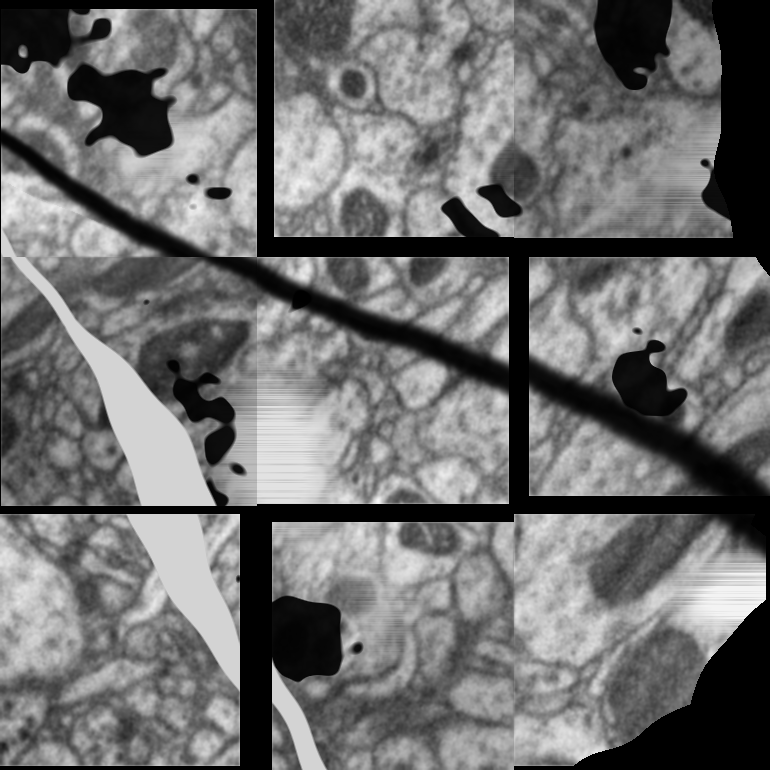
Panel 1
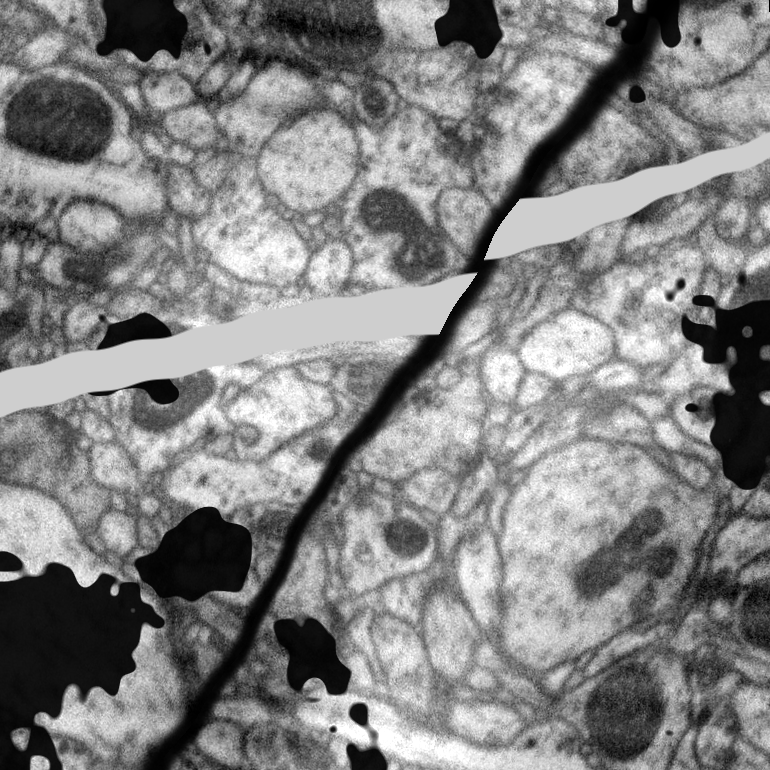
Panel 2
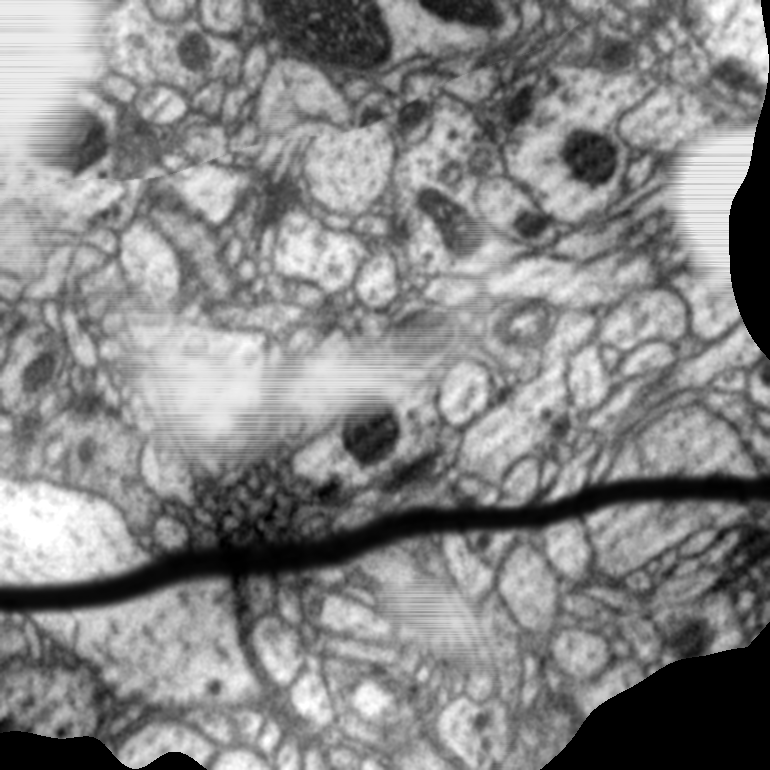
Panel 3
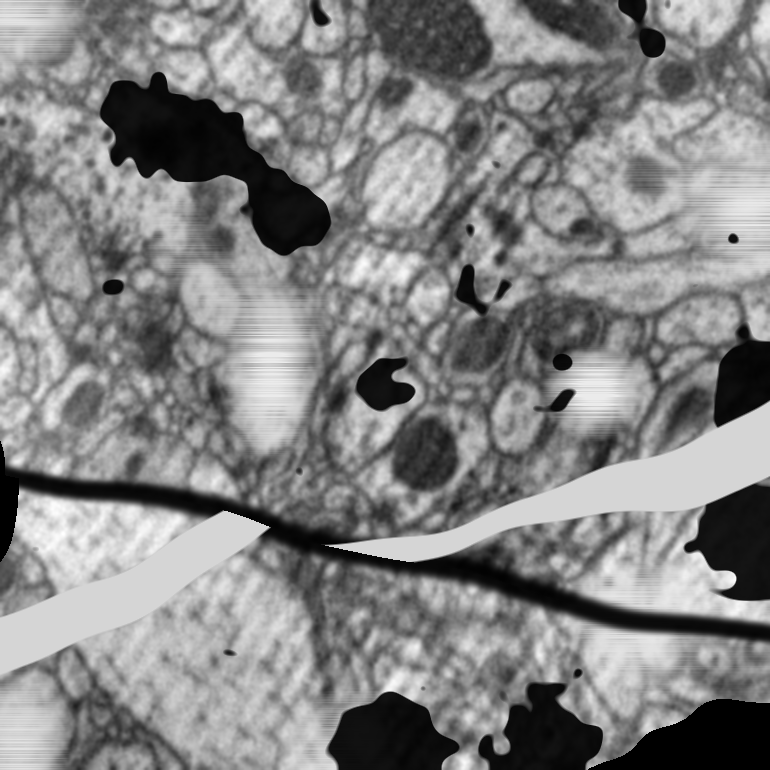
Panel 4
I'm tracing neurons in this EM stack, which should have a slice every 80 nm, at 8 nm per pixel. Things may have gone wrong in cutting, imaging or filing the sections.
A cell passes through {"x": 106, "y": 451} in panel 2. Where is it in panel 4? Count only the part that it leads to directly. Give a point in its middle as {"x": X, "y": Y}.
{"x": 210, "y": 486}

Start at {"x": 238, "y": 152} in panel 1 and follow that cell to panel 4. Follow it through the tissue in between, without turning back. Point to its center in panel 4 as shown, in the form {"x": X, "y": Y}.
{"x": 409, "y": 178}

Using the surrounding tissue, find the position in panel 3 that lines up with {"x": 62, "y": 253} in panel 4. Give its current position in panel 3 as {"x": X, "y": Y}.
{"x": 10, "y": 230}

